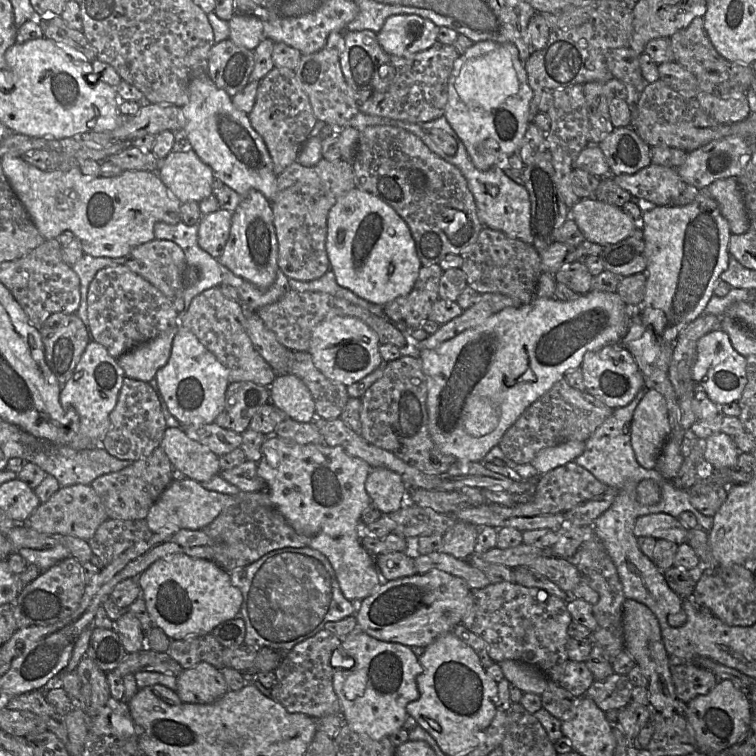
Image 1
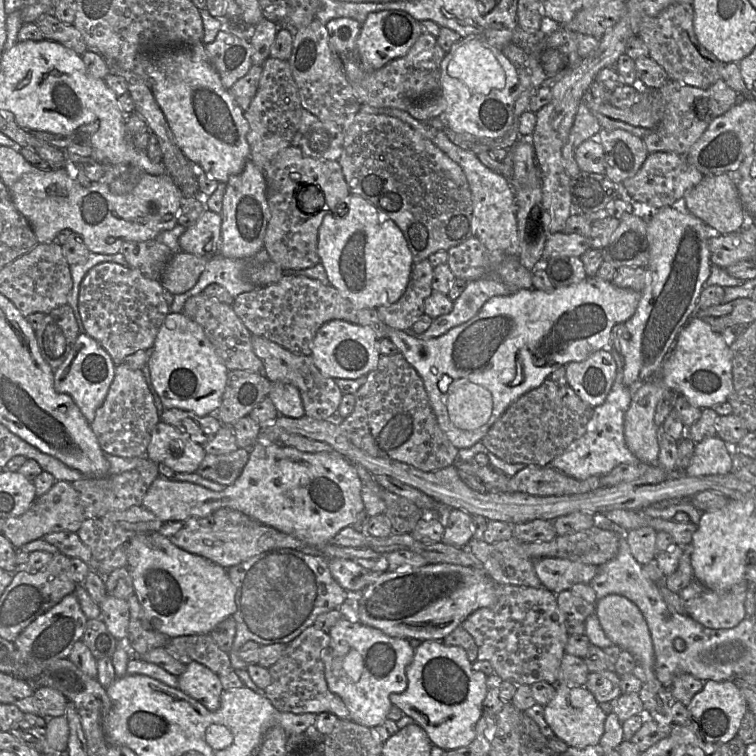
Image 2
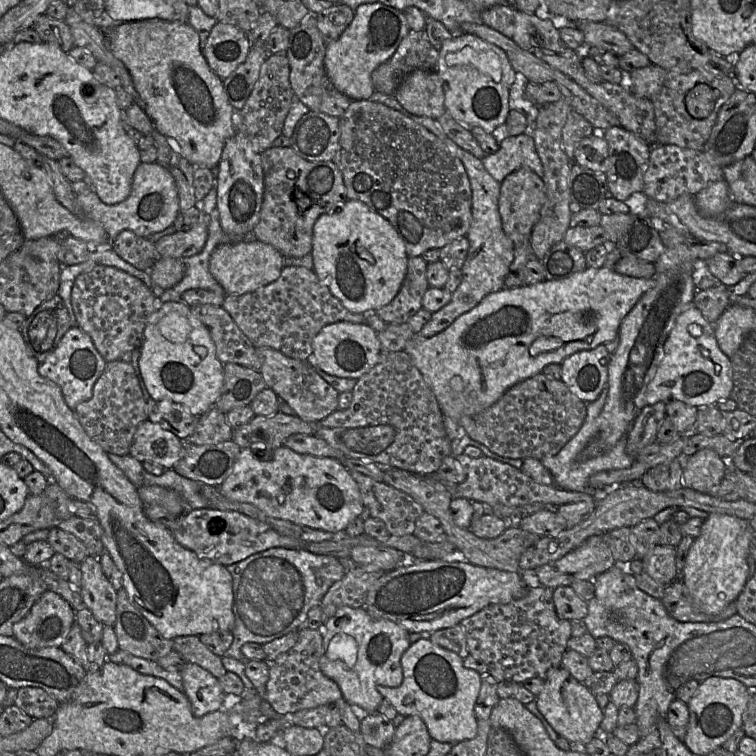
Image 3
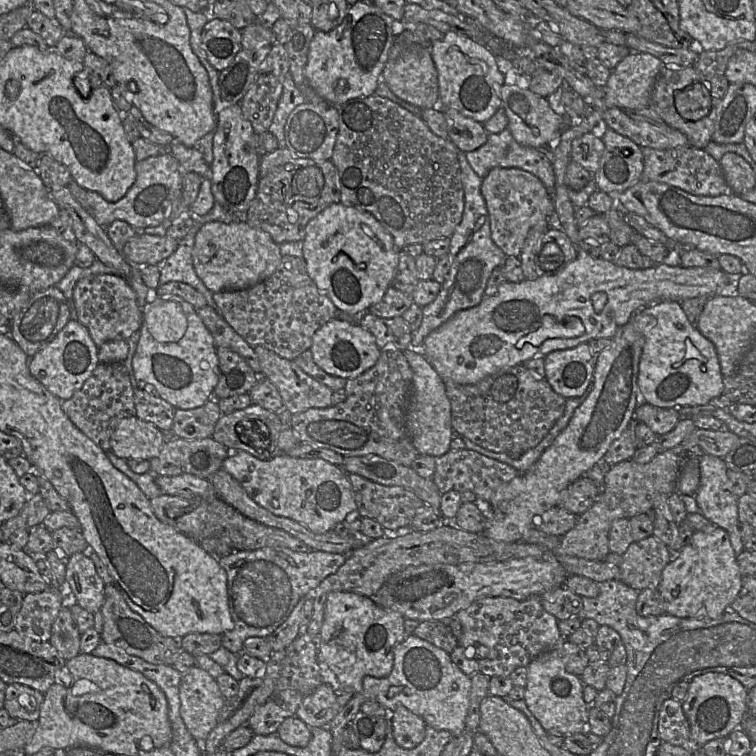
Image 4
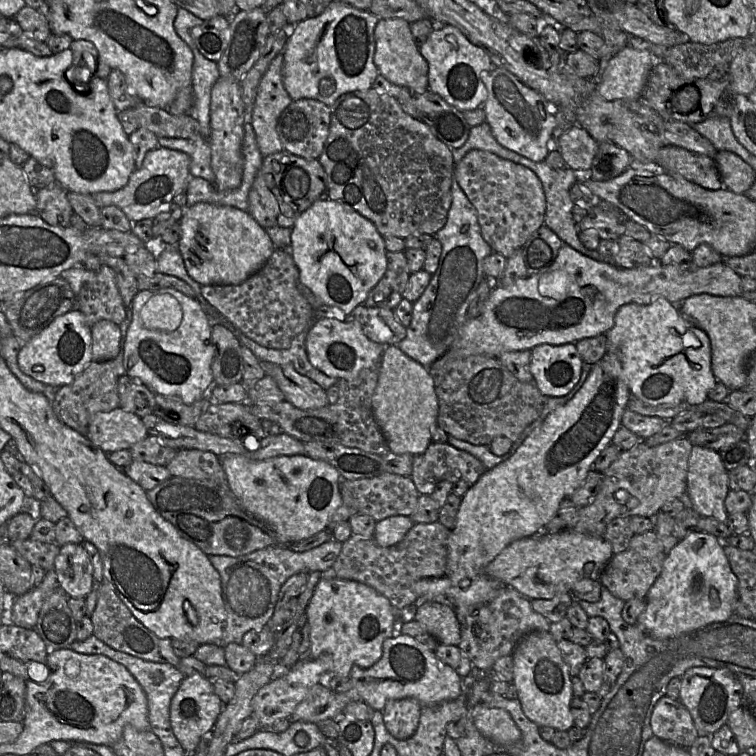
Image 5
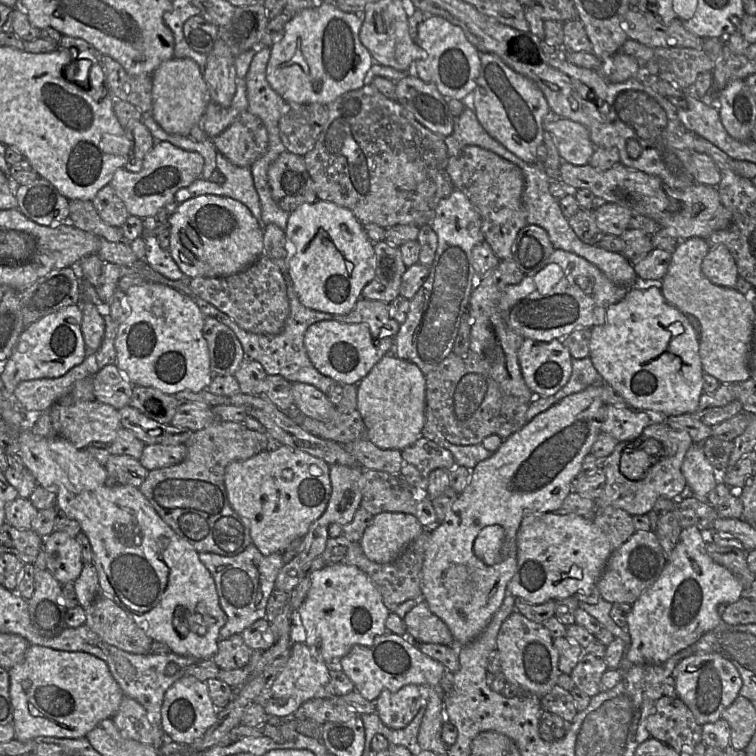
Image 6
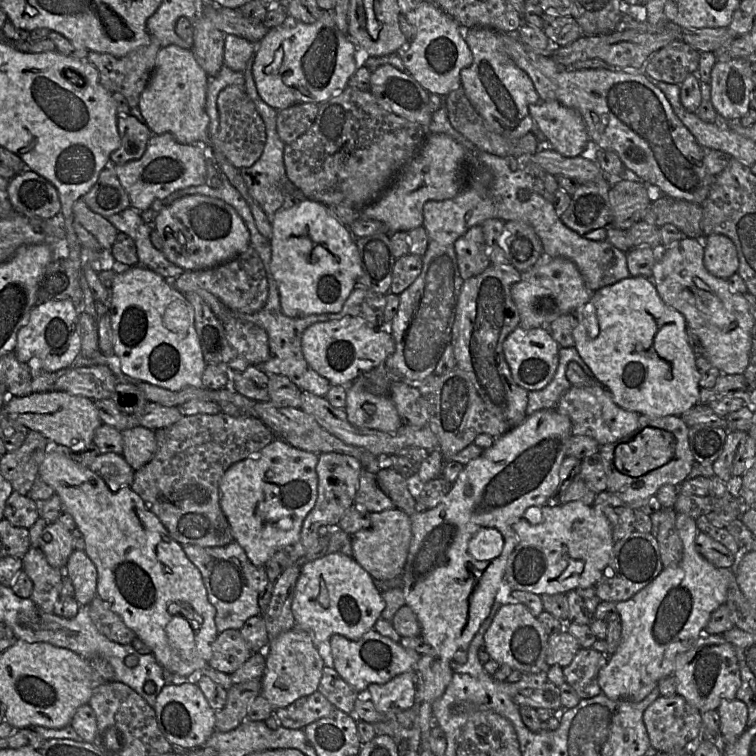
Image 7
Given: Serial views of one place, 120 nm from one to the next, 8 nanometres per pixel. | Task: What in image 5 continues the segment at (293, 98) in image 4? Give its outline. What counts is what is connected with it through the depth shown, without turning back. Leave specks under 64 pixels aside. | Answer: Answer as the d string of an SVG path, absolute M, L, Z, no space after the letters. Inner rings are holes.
M278 54L263 75L252 111L251 124L262 157L281 152L282 143L277 133L278 118L293 99L283 85L283 54Z

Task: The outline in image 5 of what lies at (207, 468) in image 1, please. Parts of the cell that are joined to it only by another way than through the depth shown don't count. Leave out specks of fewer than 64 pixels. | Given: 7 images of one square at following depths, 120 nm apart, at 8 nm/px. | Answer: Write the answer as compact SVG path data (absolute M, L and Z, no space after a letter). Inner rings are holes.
M116 408L96 413L90 420L86 437L105 453L111 453L129 450L148 434L139 416Z

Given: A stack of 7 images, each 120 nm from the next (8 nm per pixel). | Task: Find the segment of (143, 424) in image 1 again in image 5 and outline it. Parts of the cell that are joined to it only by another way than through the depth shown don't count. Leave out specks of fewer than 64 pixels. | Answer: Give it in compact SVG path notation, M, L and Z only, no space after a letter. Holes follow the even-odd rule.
M111 360L90 362L72 383L57 389L51 402L55 415L63 424L86 436L90 420L96 413L119 408L118 377Z

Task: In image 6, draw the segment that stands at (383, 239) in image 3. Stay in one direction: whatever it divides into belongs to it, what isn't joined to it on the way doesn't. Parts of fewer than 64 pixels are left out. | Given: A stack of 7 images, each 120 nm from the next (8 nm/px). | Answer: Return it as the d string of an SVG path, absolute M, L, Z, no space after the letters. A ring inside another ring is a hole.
M318 199L314 203L304 203L289 213L284 233L288 239L289 275L301 304L333 315L350 312L362 297L363 287L375 276L374 243L369 239L362 223L349 209Z

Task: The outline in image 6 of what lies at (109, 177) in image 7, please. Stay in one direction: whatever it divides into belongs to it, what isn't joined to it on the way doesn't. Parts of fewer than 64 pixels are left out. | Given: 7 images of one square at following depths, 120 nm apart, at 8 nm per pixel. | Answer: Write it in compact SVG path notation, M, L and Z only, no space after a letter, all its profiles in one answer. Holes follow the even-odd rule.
M111 184L99 190L92 199L92 203L100 218L111 226L121 229L130 216L124 202L117 195Z

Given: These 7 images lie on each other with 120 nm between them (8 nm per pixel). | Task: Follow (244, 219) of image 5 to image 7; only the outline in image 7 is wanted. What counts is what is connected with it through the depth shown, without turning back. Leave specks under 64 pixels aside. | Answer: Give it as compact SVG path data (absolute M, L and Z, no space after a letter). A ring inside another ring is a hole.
M203 195L185 196L165 206L151 226L163 241L165 257L185 271L214 267L250 245L249 231L236 210L222 200Z

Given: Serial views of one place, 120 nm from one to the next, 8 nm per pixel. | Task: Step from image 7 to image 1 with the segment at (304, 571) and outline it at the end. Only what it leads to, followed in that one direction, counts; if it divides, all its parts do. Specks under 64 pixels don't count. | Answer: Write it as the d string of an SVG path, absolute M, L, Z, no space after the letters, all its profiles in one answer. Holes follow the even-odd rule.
M356 629L341 640L341 646L354 660L354 666L349 669L336 668L333 672L333 689L341 704L341 717L353 731L368 736L373 740L388 738L399 731L408 716L406 706L419 698L416 678L423 672L418 657L410 647L392 642L377 640Z

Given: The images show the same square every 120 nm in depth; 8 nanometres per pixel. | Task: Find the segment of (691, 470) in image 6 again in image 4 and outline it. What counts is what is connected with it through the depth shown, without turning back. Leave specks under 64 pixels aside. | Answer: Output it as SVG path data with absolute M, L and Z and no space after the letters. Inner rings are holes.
M707 454L699 457L700 484L695 499L700 513L728 533L738 555L744 546L738 517L738 498L730 490L729 469L723 458Z

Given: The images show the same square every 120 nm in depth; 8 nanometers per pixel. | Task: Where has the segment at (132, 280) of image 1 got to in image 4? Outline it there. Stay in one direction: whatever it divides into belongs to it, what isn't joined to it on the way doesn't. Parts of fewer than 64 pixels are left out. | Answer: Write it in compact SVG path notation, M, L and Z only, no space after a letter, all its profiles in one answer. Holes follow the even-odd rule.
M94 274L83 278L75 285L73 298L77 320L87 328L97 347L111 340L127 340L141 328L142 309L137 304L136 293L120 275Z

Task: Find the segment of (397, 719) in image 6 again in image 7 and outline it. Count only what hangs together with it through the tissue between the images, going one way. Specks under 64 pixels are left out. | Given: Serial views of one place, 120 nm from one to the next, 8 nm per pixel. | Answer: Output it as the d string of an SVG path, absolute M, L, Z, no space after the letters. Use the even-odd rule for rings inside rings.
M415 671L405 672L385 684L370 684L365 696L370 699L379 713L395 716L413 707L416 683Z

